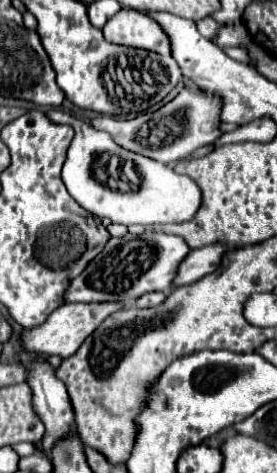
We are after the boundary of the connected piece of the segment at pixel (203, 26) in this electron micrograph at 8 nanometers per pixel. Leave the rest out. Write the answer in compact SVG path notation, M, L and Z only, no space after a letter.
M206 17L202 21L196 23L198 25L198 31L206 37L206 39L214 39L214 33L218 33L218 29L222 27L218 21L214 21L212 17Z

